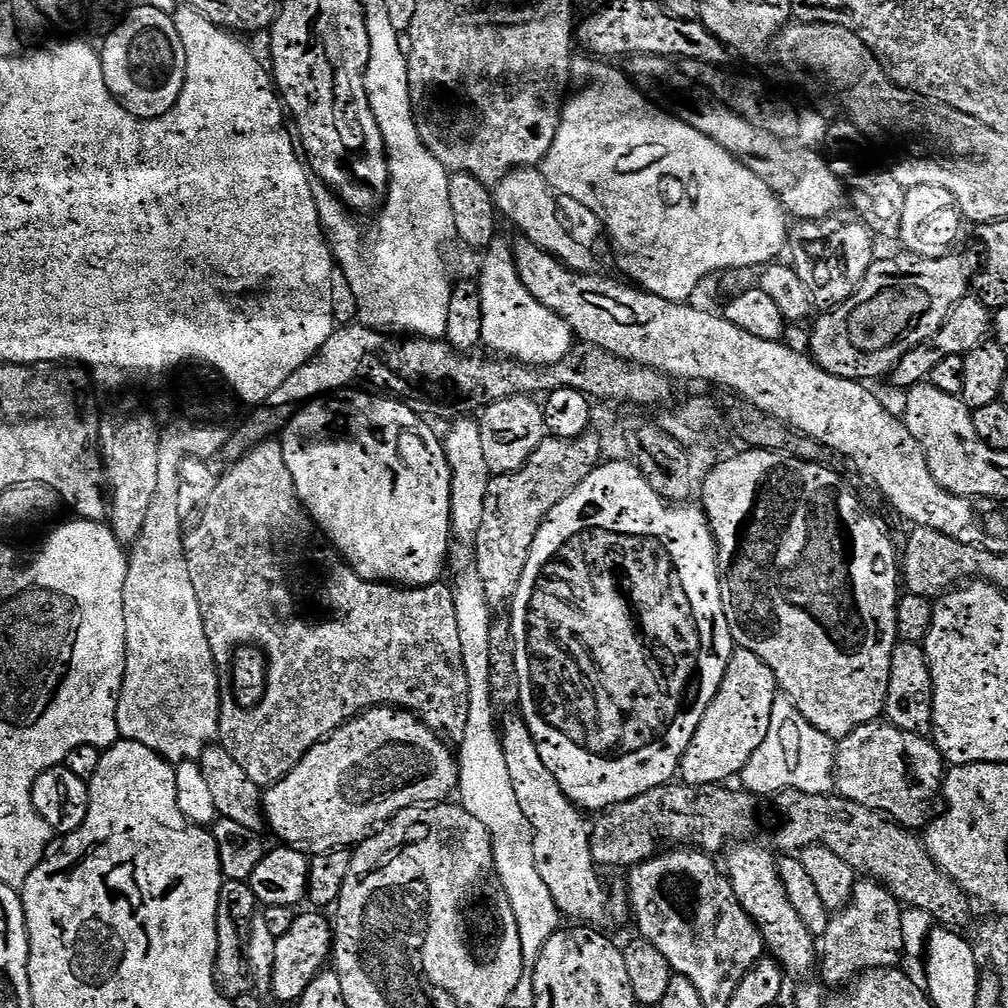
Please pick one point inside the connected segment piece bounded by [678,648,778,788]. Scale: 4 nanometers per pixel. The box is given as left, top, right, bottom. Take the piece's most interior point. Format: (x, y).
(735, 724)

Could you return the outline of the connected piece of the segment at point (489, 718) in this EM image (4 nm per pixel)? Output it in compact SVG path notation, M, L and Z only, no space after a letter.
M468 570L460 585L455 585L454 595L462 662L470 686L470 714L466 714L466 730L458 737L458 803L474 814L474 818L478 818L492 835L492 867L495 875L500 875L500 884L508 895L505 896L507 904L514 910L518 934L522 938L524 963L532 966L546 942L561 927L562 914L557 910L546 882L542 882L538 875L538 866L534 866L534 834L526 814L522 814L518 797L514 795L506 754L502 750L498 716L496 720L498 712L492 703L490 688L490 630L494 626L494 610L486 602L486 590L482 590L482 582L474 570Z

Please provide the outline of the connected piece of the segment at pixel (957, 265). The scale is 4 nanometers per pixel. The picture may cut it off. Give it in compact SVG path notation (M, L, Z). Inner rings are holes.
M957 254L930 260L925 256L903 255L888 256L885 260L873 259L860 289L846 303L837 304L835 308L825 311L825 316L817 318L808 344L812 347L812 359L823 372L861 382L872 382L868 380L876 380L879 376L887 377L896 369L898 362L914 350L914 346L926 343L938 332L954 306L969 293L972 276L969 276L965 262Z

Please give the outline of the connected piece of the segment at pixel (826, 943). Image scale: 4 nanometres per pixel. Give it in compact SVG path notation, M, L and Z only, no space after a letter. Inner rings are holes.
M871 878L857 879L854 886L852 900L846 907L840 909L829 919L828 929L822 938L822 968L824 964L824 976L832 984L851 985L853 981L866 972L873 972L879 968L895 969L896 964L904 952L904 939L902 938L902 918L904 912L899 900L890 894L890 890L884 887L879 880Z

